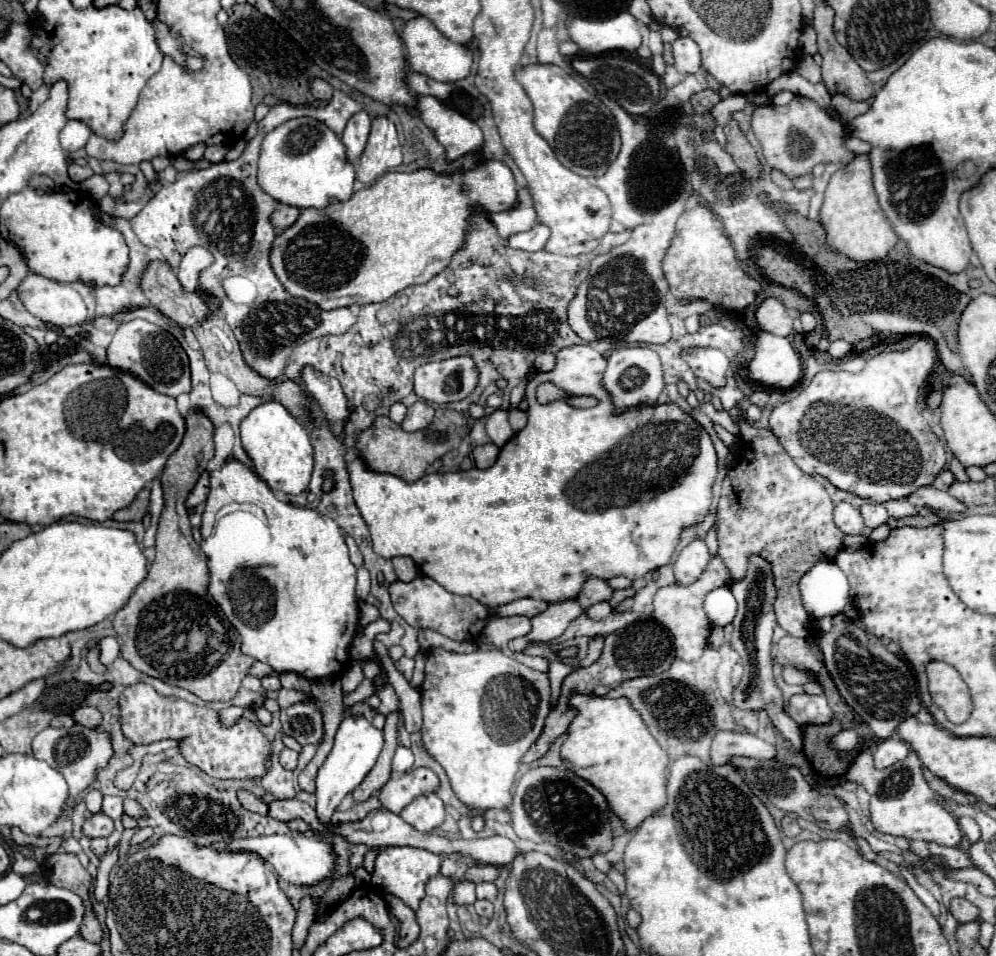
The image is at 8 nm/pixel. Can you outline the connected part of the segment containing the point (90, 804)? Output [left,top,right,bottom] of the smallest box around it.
[84,792,102,814]

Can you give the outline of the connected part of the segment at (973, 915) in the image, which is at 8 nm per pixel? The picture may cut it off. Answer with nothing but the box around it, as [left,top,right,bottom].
[950,898,980,924]

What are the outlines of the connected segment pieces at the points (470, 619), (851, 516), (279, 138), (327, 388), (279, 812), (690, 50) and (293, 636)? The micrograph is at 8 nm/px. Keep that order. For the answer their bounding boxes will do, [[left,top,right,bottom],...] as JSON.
[[390,576,492,640],[834,502,864,534],[258,118,356,208],[302,368,352,434],[268,798,332,832],[672,38,700,74],[202,460,358,680]]

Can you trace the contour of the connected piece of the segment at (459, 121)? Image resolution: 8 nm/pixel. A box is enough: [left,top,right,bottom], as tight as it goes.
[418,96,484,162]

